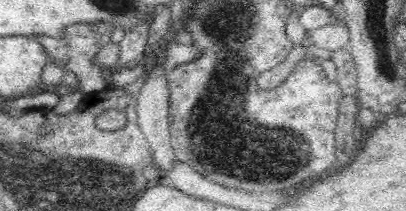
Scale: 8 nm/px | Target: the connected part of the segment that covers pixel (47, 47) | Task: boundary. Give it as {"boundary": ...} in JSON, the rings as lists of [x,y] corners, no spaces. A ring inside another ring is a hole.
{"boundary":[[[84,22],[82,26],[76,24],[76,26],[70,26],[66,30],[66,34],[62,36],[53,37],[46,36],[45,34],[36,35],[38,42],[44,47],[45,53],[49,59],[62,61],[65,63],[65,68],[76,74],[79,81],[79,90],[82,90],[85,95],[103,91],[105,87],[104,78],[102,77],[102,71],[104,67],[98,66],[93,63],[94,57],[103,46],[110,43],[110,36],[114,31],[114,26],[110,24],[96,24],[96,22]]]}

